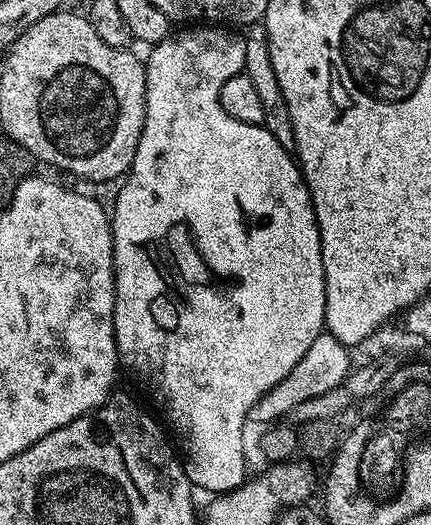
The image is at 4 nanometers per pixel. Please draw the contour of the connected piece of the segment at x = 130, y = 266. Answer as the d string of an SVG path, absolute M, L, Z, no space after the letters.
M190 26L187 32L175 31L166 37L165 40L153 45L149 49L150 57L145 57L146 66L146 117L144 118L144 126L140 134L140 142L138 149L134 155L134 161L130 167L128 175L121 181L122 189L116 192L113 197L114 210L112 213L112 231L114 234L114 341L118 347L118 359L123 365L126 364L150 387L150 392L156 399L162 403L162 408L166 411L166 416L170 419L169 427L174 427L173 435L178 435L177 443L180 445L181 455L184 457L184 467L186 477L189 478L191 485L195 489L203 488L209 494L221 494L231 492L232 489L238 488L248 479L246 472L246 444L242 441L242 431L248 425L248 417L252 406L264 395L268 390L272 390L272 386L276 386L276 382L280 382L280 378L284 378L288 374L288 370L292 370L292 366L296 366L296 362L300 362L300 358L304 358L304 353L308 351L308 346L312 346L312 342L316 342L318 336L323 335L326 326L326 283L324 282L324 258L322 257L322 243L320 242L320 230L316 222L316 214L312 206L312 198L310 191L306 185L306 179L302 176L302 170L298 167L297 159L286 149L280 146L280 142L276 142L276 138L272 138L270 131L260 124L249 124L248 122L236 122L236 118L232 118L232 114L228 114L228 110L224 110L224 106L220 106L220 90L224 86L224 82L228 82L228 78L243 75L246 63L244 62L244 46L246 45L245 35L241 31L231 30L226 26Z

